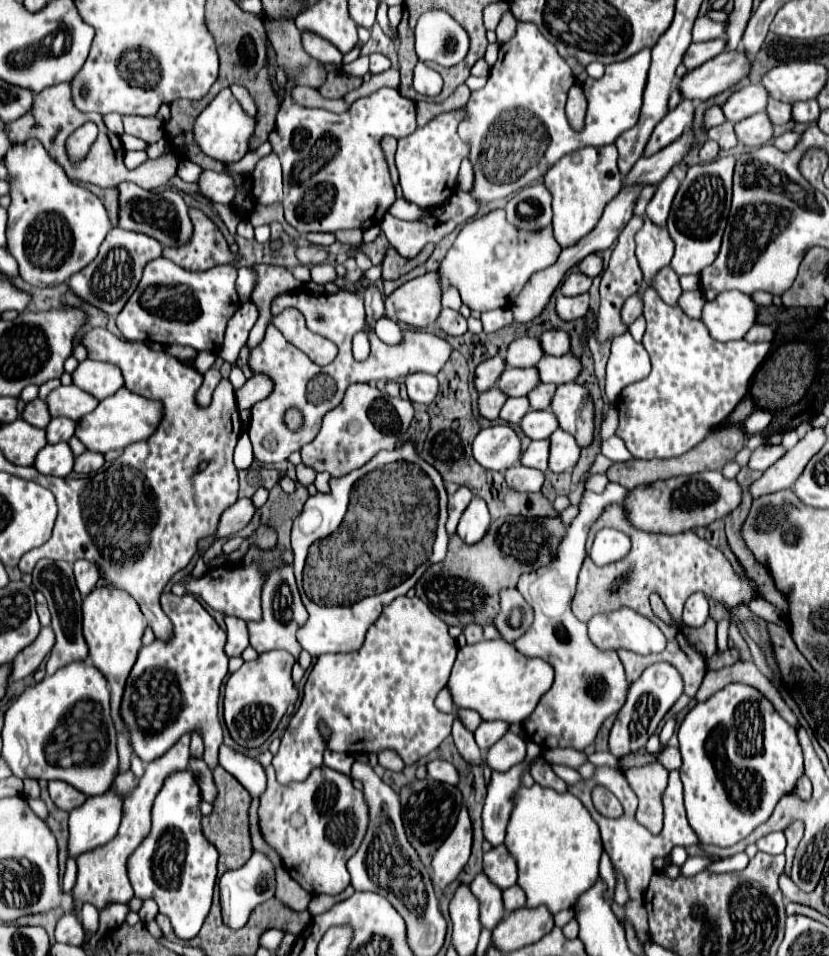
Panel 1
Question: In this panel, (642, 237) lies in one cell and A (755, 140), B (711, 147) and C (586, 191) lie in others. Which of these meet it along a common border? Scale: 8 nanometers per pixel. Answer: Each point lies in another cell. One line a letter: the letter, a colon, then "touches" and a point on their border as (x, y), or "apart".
A: apart
B: apart
C: apart

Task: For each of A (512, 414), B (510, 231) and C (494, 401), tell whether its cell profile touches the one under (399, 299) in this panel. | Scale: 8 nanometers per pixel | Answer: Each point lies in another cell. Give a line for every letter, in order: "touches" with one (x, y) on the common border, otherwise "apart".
A: apart
B: touches (439, 279)
C: apart

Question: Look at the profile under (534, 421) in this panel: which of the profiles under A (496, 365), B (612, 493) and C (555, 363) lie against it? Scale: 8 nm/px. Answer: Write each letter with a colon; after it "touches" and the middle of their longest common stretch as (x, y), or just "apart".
A: apart
B: apart
C: apart

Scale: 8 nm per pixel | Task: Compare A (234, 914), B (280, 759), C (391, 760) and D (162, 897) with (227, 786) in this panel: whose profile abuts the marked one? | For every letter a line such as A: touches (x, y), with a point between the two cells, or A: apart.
A: touches (237, 868)
B: apart
C: apart
D: touches (205, 836)

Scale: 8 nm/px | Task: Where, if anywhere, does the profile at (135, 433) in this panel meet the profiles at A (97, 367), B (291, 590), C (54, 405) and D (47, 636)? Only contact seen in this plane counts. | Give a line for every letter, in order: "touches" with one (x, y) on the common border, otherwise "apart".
A: touches (112, 394)
B: apart
C: touches (90, 412)
D: apart

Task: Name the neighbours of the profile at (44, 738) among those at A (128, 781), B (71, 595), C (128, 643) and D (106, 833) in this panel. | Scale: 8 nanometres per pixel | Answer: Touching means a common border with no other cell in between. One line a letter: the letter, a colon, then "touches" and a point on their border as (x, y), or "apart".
A: touches (113, 781)
B: touches (65, 665)
C: touches (110, 710)
D: touches (98, 794)

